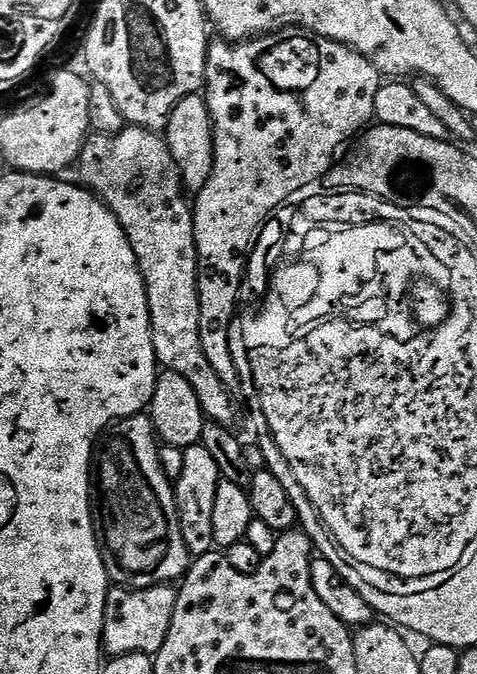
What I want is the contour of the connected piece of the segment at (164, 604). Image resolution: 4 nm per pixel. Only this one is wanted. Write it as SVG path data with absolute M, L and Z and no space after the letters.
M159 584L153 588L129 590L119 586L108 589L106 614L104 615L103 651L109 657L126 654L146 654L155 657L166 642L170 630L170 618L174 618L177 589L172 584Z

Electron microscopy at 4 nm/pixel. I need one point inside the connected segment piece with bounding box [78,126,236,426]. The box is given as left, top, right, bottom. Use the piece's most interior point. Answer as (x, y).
(133, 172)

